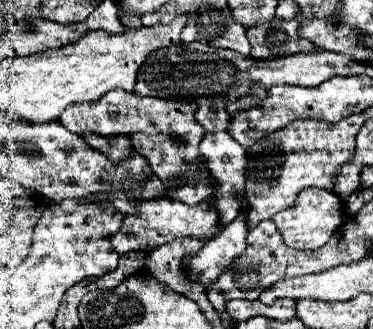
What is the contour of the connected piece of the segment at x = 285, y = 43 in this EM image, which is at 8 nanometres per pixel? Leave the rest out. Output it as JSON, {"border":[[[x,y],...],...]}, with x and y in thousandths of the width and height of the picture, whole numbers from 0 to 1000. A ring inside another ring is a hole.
{"border":[[[735,58],[724,76],[686,76],[660,94],[676,137],[676,173],[692,185],[740,179],[772,161],[831,155],[836,137],[820,119],[799,112],[799,64],[751,64]]]}

